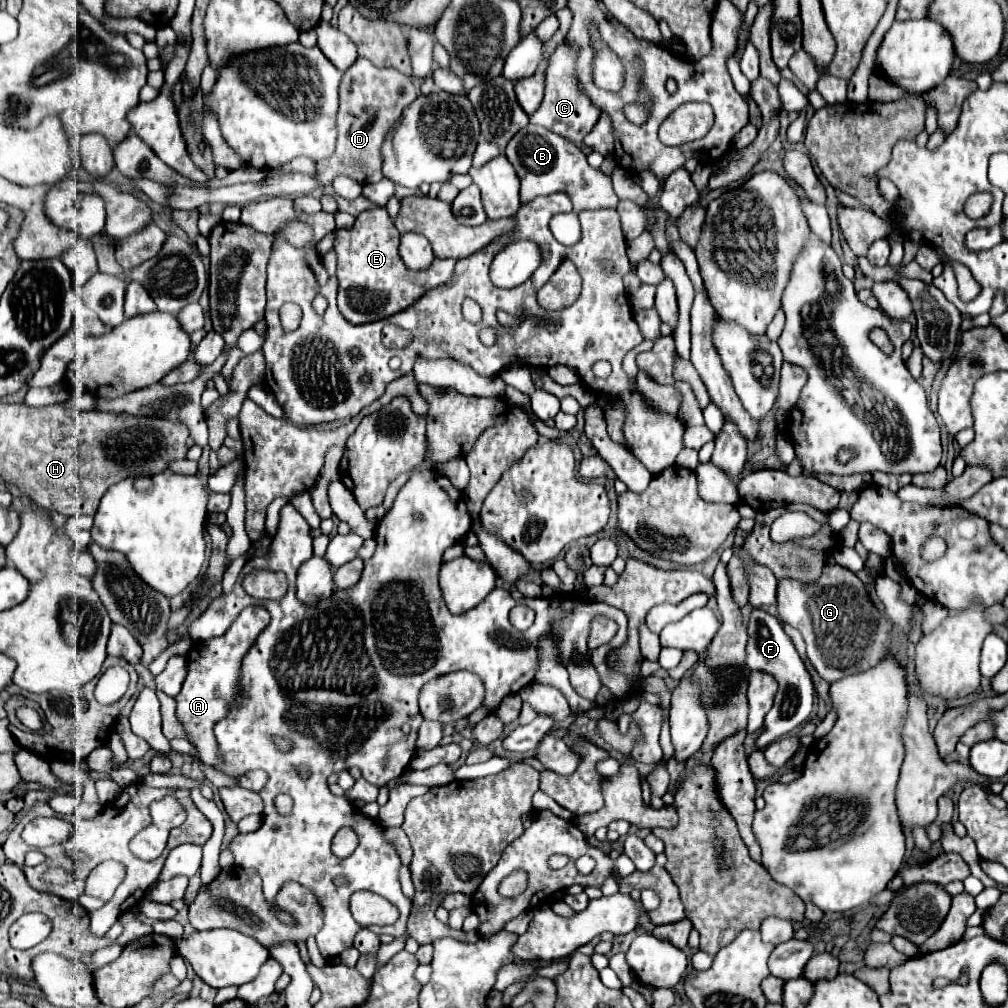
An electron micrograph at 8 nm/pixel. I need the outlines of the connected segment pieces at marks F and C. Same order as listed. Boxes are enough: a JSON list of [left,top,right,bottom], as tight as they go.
[[747,610,815,750],[531,42,601,144]]

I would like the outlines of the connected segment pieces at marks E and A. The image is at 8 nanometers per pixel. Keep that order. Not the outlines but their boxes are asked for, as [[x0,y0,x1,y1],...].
[[335,208,455,324],[175,606,269,766]]

